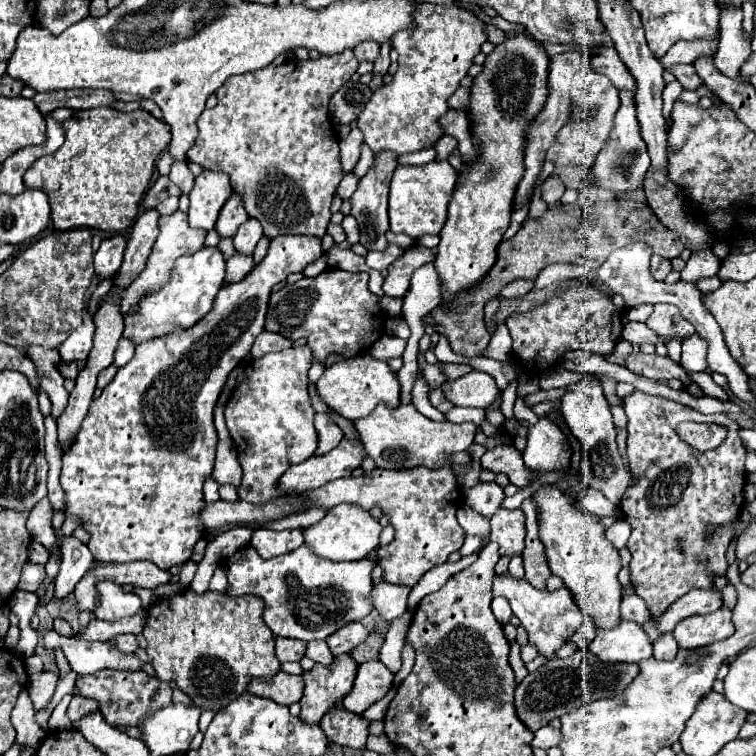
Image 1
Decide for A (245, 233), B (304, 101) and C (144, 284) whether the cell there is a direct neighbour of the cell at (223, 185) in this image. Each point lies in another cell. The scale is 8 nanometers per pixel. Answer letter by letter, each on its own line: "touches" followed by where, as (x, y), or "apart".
A: apart
B: touches (222, 171)
C: touches (194, 227)

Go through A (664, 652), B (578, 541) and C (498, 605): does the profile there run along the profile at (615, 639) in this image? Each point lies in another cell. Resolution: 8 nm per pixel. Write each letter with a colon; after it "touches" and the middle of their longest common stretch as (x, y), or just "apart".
A: touches (652, 648)
B: touches (608, 627)
C: apart

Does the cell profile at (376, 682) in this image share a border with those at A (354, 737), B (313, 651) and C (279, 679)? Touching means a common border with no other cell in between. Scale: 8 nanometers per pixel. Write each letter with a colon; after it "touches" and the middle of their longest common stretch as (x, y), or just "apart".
A: touches (349, 710)
B: apart
C: apart

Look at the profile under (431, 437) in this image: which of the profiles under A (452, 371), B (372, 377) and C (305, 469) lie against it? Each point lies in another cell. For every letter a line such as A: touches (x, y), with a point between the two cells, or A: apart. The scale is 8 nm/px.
A: apart
B: touches (375, 408)
C: touches (363, 447)

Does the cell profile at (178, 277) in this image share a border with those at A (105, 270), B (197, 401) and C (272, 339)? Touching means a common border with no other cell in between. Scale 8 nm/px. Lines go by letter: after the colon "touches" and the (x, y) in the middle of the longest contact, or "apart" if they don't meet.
A: apart
B: touches (185, 327)
C: apart

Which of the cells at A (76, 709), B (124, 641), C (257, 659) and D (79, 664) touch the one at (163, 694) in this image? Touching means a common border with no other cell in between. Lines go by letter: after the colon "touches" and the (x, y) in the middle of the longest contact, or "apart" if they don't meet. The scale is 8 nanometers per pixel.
A: touches (89, 698)
B: apart
C: touches (165, 680)
D: touches (112, 668)

